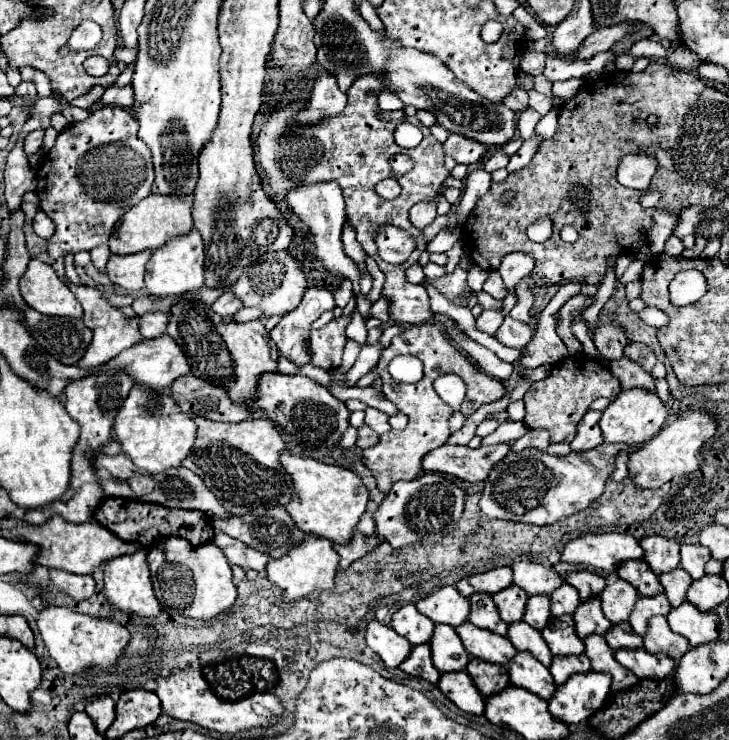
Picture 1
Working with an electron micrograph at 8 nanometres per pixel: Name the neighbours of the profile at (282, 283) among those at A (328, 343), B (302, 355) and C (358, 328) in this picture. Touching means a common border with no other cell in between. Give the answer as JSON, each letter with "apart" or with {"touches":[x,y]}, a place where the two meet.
{"A":"apart","B":{"touches":[299,302]},"C":"apart"}

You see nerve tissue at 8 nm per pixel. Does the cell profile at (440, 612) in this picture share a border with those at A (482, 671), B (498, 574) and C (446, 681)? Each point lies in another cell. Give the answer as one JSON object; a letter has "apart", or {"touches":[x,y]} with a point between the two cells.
{"A":"apart","B":{"touches":[460,592]},"C":"apart"}

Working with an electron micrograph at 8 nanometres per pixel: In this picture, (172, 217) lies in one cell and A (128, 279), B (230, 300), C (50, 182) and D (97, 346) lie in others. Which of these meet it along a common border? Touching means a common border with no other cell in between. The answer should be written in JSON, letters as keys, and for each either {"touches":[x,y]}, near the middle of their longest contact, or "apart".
{"A":{"touches":[132,252]},"B":"apart","C":{"touches":[125,212]},"D":"apart"}

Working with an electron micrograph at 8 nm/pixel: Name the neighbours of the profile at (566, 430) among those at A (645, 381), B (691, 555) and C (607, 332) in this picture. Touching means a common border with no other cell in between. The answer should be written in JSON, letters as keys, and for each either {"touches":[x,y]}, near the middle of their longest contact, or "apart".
{"A":{"touches":[614,375]},"B":"apart","C":{"touches":[602,360]}}

